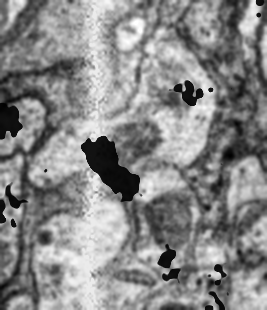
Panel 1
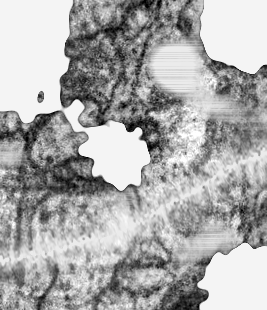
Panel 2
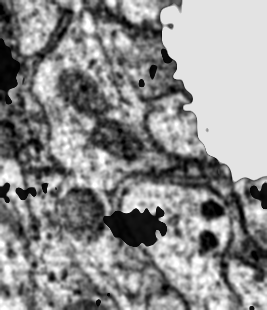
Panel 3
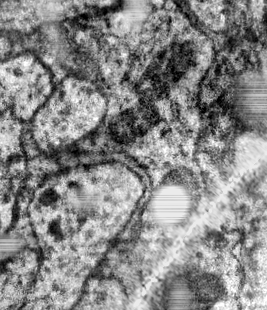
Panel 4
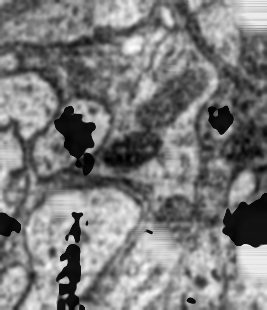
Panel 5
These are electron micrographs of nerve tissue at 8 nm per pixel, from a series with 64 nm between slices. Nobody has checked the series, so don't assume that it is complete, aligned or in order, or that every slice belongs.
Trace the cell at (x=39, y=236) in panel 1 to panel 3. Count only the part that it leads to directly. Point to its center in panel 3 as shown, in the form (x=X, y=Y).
(x=184, y=229)

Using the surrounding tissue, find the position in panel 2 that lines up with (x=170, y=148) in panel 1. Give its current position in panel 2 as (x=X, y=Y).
(x=170, y=142)

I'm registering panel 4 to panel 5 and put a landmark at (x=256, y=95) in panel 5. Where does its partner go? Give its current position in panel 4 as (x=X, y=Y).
(x=249, y=59)

